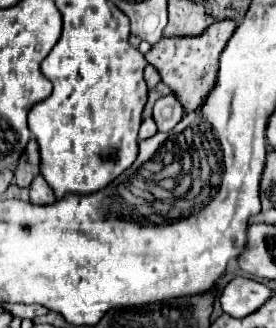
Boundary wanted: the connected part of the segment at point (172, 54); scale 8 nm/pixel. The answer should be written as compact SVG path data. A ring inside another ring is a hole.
M223 20L217 24L211 24L207 32L199 38L161 38L159 44L155 44L147 54L145 60L153 64L161 76L161 80L179 96L185 112L195 110L199 104L203 104L207 92L211 90L211 84L215 84L215 72L219 66L219 54L221 48L227 44L235 30L235 22Z

